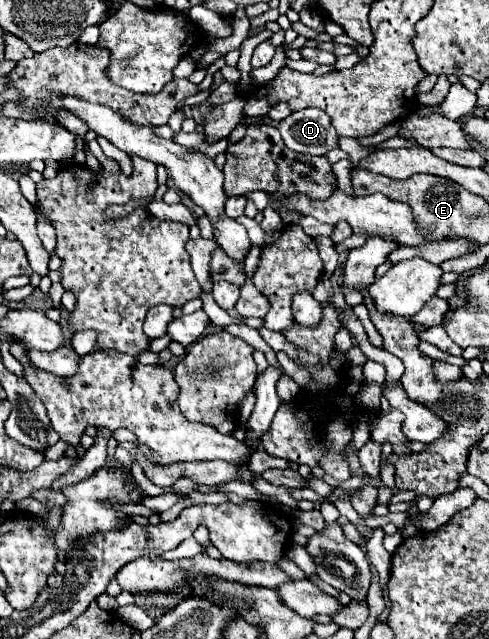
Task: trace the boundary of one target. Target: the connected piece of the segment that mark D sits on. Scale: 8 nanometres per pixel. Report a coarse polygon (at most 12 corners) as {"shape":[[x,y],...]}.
{"shape":[[319,108],[277,124],[287,148],[323,156],[337,148],[331,118]]}

